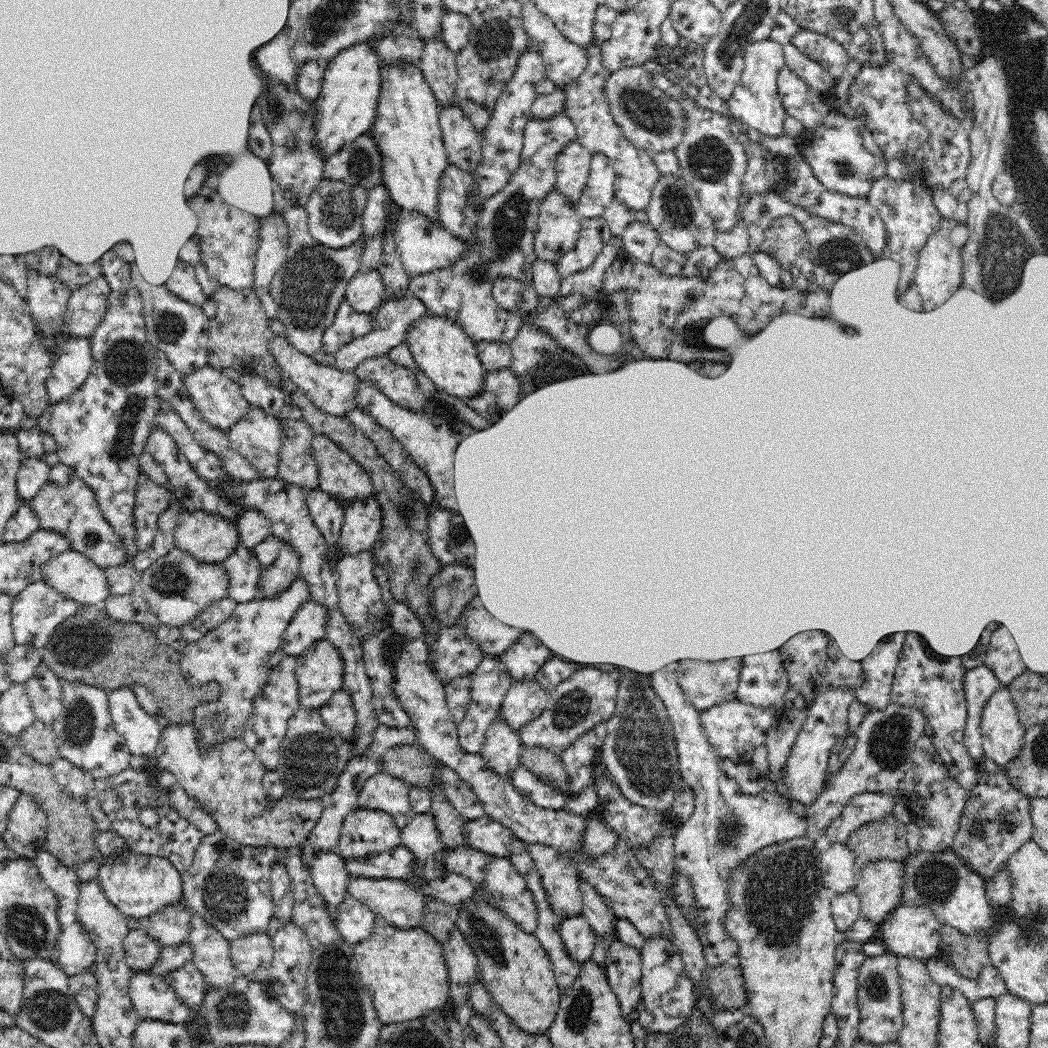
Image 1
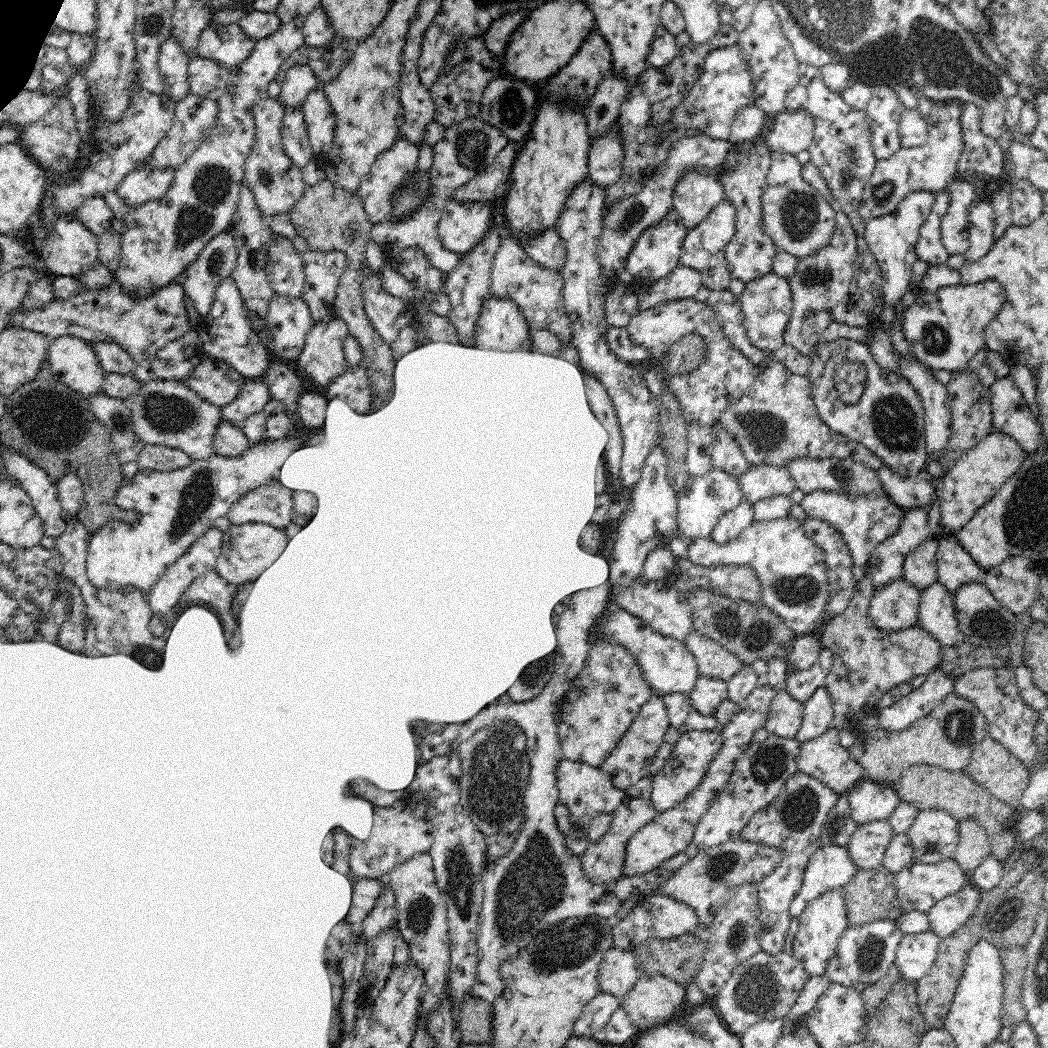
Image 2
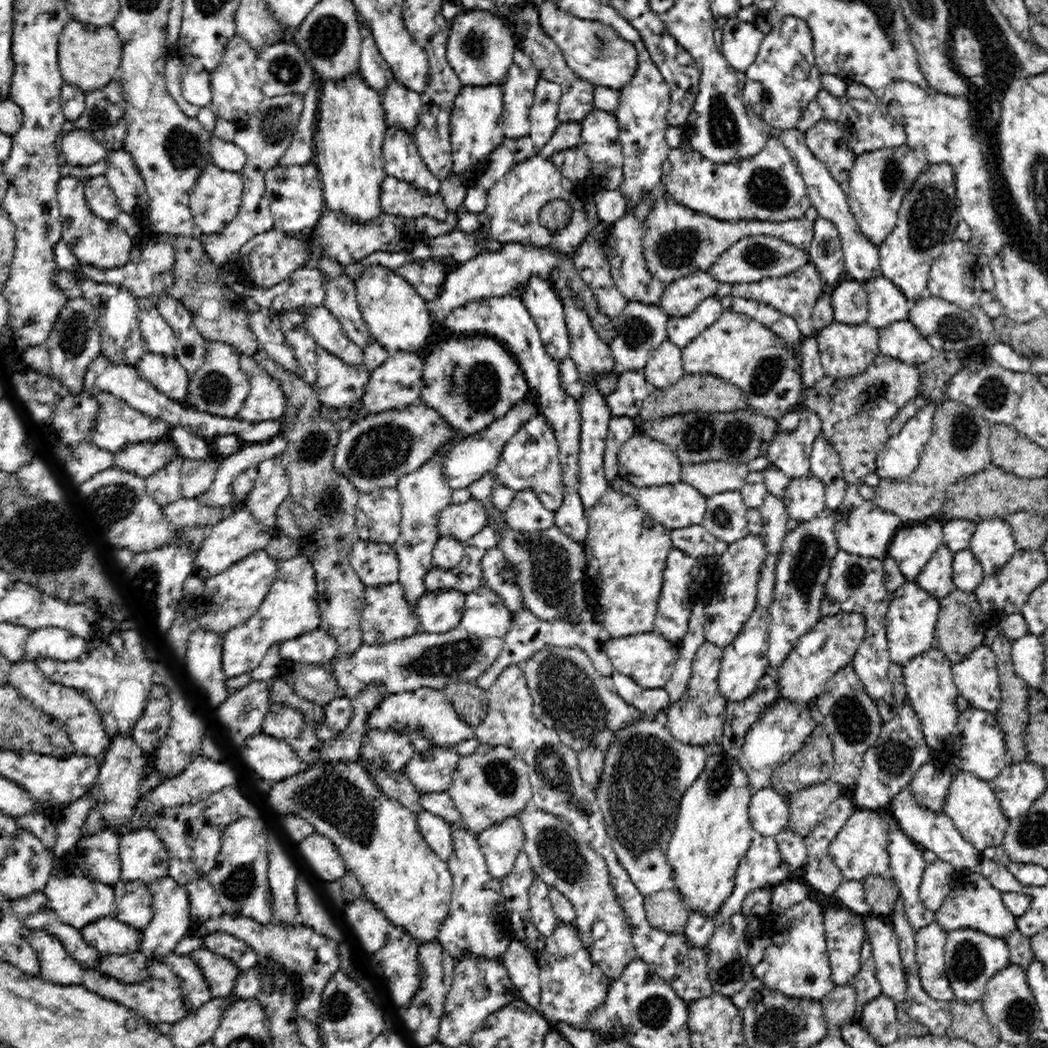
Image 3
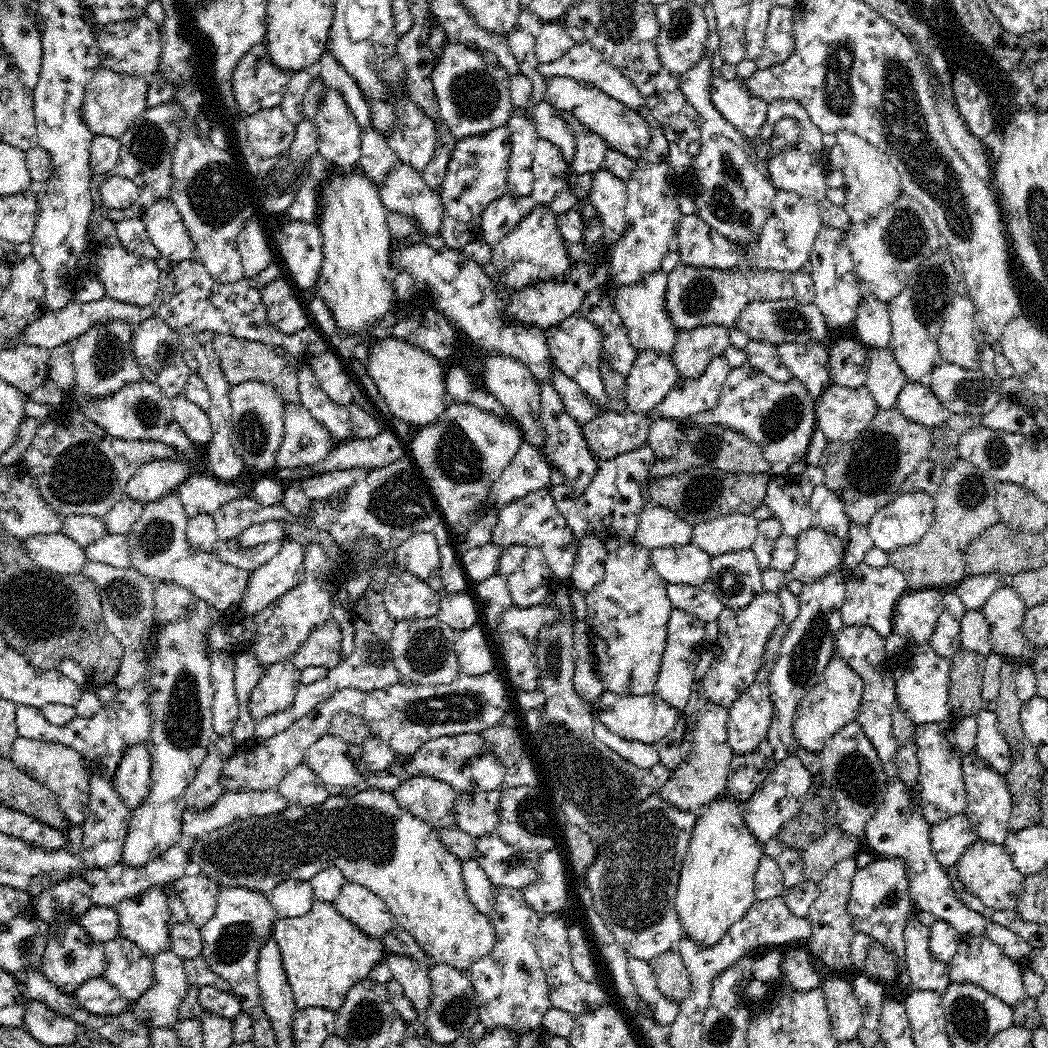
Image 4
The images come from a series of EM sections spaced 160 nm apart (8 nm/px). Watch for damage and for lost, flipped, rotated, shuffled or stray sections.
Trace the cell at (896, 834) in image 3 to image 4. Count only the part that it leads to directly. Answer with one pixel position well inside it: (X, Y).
(926, 973)

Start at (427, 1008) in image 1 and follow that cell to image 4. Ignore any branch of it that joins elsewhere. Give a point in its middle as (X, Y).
(324, 954)

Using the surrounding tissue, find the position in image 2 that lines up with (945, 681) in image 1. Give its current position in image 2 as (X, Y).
(799, 844)

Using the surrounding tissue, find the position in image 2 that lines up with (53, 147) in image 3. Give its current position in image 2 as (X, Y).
(273, 69)

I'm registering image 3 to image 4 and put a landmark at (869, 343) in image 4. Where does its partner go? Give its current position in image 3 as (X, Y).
(860, 282)

